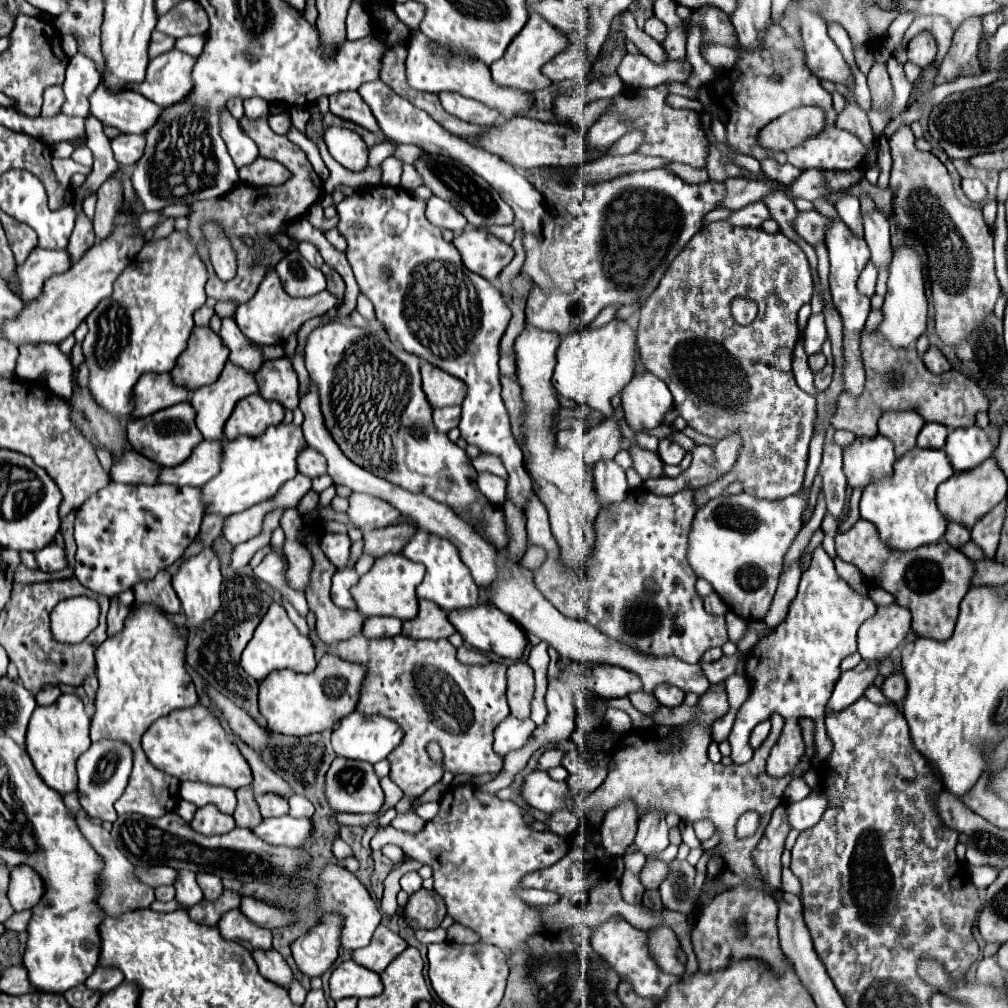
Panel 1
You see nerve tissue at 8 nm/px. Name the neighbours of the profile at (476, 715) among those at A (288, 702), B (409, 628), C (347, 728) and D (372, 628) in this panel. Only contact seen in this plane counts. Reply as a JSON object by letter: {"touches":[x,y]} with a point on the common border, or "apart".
{"A":{"touches":[362,680]},"B":{"touches":[424,638]},"C":{"touches":[390,719]},"D":{"touches":[380,638]}}

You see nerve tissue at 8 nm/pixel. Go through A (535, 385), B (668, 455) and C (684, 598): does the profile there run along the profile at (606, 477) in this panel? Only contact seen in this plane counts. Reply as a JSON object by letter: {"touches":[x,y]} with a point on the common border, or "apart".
{"A":{"touches":[595,491]},"B":"apart","C":{"touches":[617,503]}}

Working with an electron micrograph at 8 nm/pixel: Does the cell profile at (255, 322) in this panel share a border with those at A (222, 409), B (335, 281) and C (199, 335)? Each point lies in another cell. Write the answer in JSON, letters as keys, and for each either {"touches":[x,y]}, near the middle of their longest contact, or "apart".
{"A":"apart","B":{"touches":[333,295]},"C":"apart"}

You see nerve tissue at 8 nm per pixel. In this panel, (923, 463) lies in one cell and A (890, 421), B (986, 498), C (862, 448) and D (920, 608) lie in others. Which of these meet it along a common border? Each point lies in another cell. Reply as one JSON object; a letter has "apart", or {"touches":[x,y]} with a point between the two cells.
{"A":{"touches":[905,453]},"B":{"touches":[935,496]},"C":{"touches":[882,477]},"D":{"touches":[888,544]}}

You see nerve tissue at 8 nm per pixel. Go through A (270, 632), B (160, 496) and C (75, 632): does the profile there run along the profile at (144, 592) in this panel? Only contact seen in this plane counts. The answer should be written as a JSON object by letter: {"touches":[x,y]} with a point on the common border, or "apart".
{"A":"apart","B":{"touches":[149,579]},"C":"apart"}

